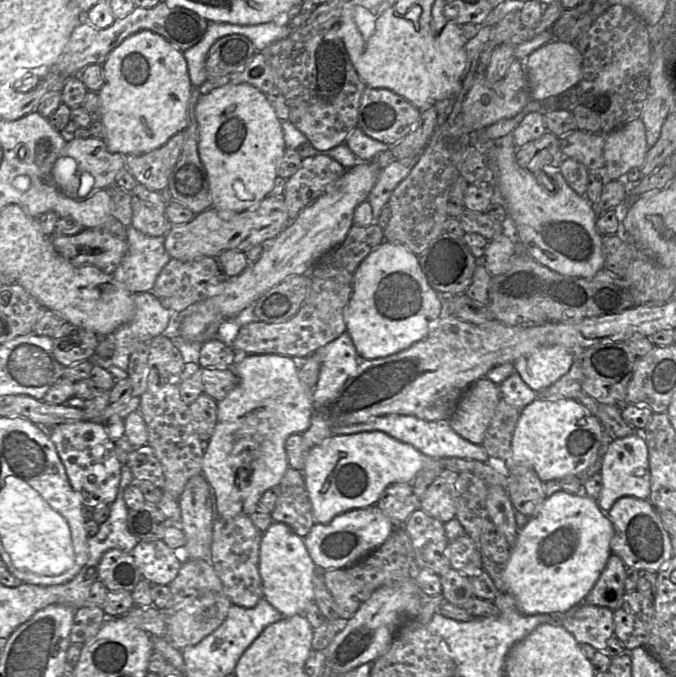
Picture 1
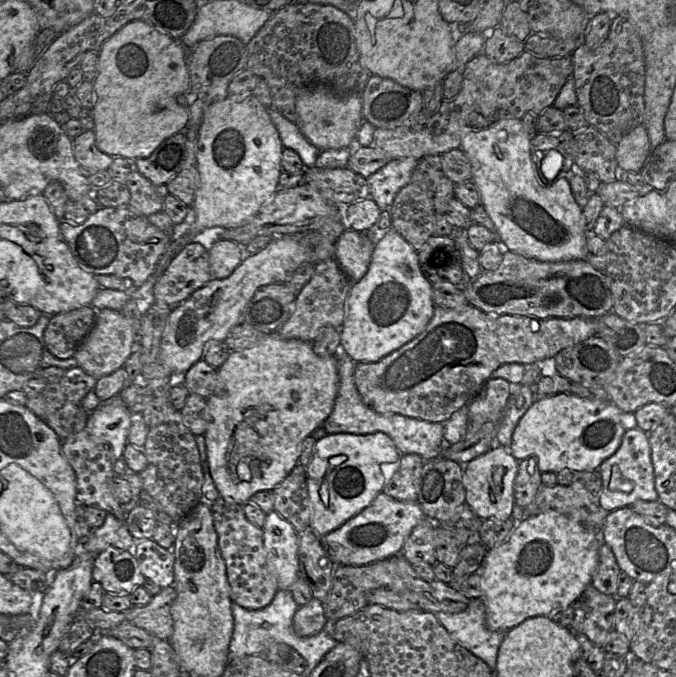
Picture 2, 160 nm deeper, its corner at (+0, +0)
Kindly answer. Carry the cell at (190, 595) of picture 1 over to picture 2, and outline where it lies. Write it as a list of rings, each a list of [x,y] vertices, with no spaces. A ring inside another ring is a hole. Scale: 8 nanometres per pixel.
[[[174,587],[163,588],[148,604],[127,610],[126,621],[155,637],[170,641],[174,631],[171,608],[176,596]]]

